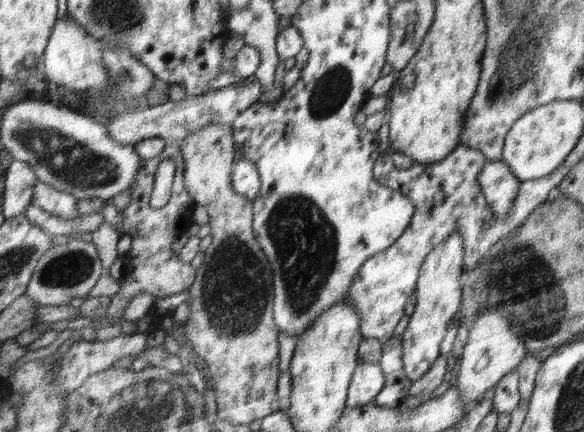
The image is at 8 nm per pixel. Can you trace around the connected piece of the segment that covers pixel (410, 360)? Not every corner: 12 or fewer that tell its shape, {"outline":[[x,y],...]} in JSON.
{"outline":[[453,232],[419,268],[401,334],[403,371],[421,378],[460,309],[464,247]]}

